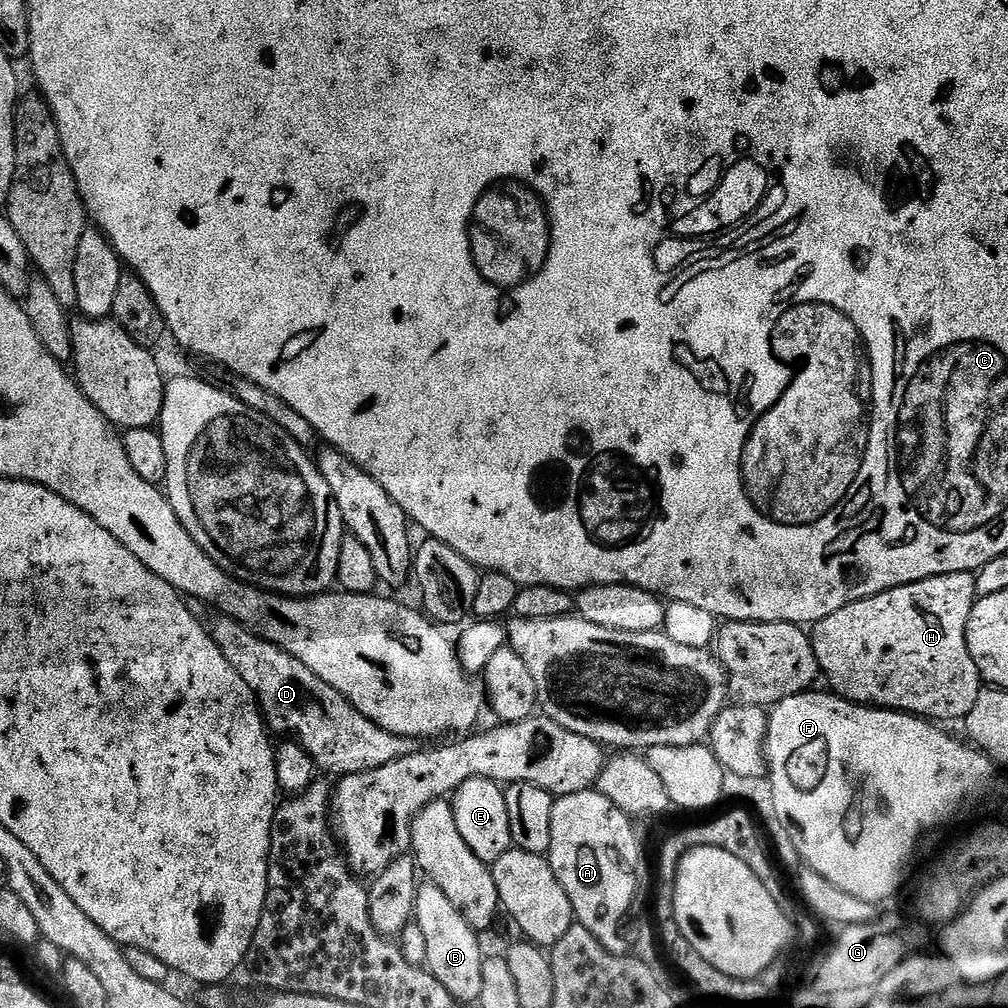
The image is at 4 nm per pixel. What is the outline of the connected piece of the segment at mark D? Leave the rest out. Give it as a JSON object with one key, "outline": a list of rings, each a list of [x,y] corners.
{"outline":[[[225,614],[217,617],[216,625],[211,625],[210,628],[212,640],[218,646],[218,650],[226,654],[230,666],[234,666],[238,674],[242,674],[246,686],[250,686],[260,711],[264,713],[267,727],[273,733],[285,732],[288,735],[285,737],[295,738],[312,756],[313,762],[321,773],[333,772],[333,777],[336,778],[358,774],[366,770],[374,770],[378,766],[384,766],[418,751],[417,741],[413,737],[394,734],[378,726],[370,718],[366,718],[366,714],[359,712],[345,696],[338,694],[334,686],[322,682],[322,678],[318,678],[318,674],[314,674],[314,670],[310,670],[306,662],[300,662],[298,658],[294,658],[294,654],[279,648],[274,642],[263,640],[247,626],[240,624],[235,617]]]}

